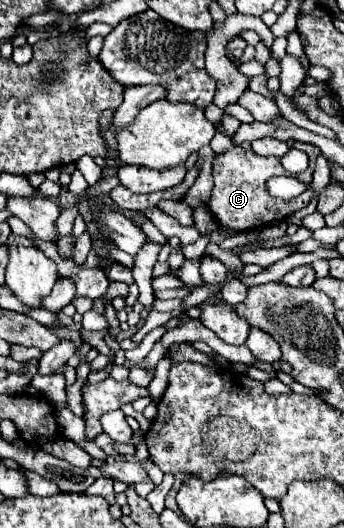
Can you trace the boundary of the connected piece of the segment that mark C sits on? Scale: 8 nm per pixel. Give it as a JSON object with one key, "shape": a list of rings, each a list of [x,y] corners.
{"shape":[[[295,141],[292,144],[293,148],[306,152],[308,154],[308,168],[304,172],[298,174],[298,180],[302,180],[308,188],[292,198],[292,200],[280,200],[280,198],[272,198],[266,190],[266,182],[272,178],[272,176],[290,176],[282,164],[280,164],[280,158],[276,156],[258,156],[254,150],[244,150],[240,146],[234,146],[230,148],[228,152],[224,154],[218,154],[212,162],[212,180],[214,180],[214,186],[212,186],[212,192],[210,192],[210,200],[208,200],[208,208],[212,210],[214,218],[218,220],[218,226],[220,228],[230,228],[234,232],[244,232],[244,230],[254,230],[258,226],[262,226],[264,222],[276,222],[276,220],[284,220],[288,216],[292,216],[294,212],[302,210],[302,206],[308,206],[314,198],[314,190],[312,190],[312,172],[314,172],[314,164],[316,164],[316,158],[320,154],[320,150],[312,144],[307,144],[300,141]]]}

